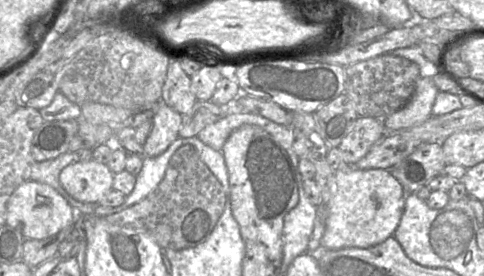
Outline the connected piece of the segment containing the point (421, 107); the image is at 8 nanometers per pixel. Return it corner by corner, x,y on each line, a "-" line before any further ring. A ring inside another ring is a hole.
421,76
410,100
399,110
383,119
387,131
401,131
426,121
439,90
429,76

